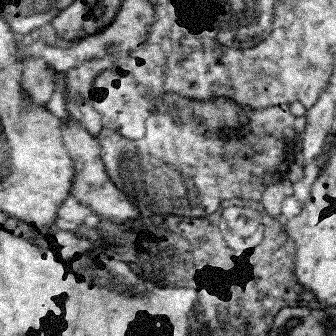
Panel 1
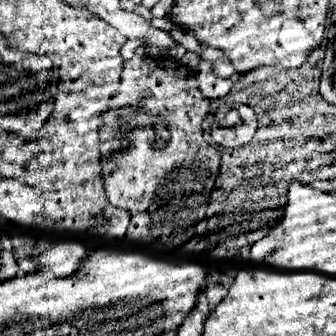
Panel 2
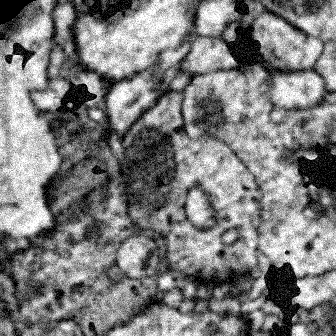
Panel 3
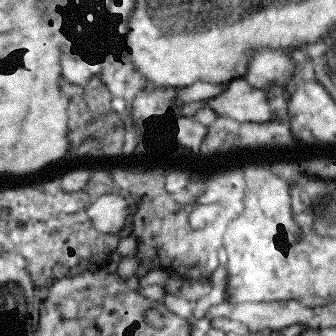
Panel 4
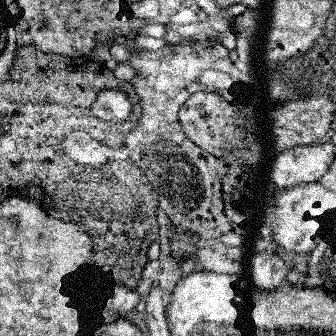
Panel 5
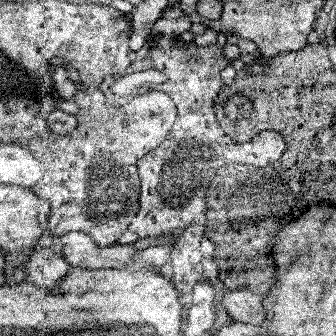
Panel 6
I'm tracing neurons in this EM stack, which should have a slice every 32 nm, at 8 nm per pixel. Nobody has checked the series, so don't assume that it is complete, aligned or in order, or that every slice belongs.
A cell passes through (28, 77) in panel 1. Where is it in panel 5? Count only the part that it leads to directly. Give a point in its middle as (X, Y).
(265, 271)

